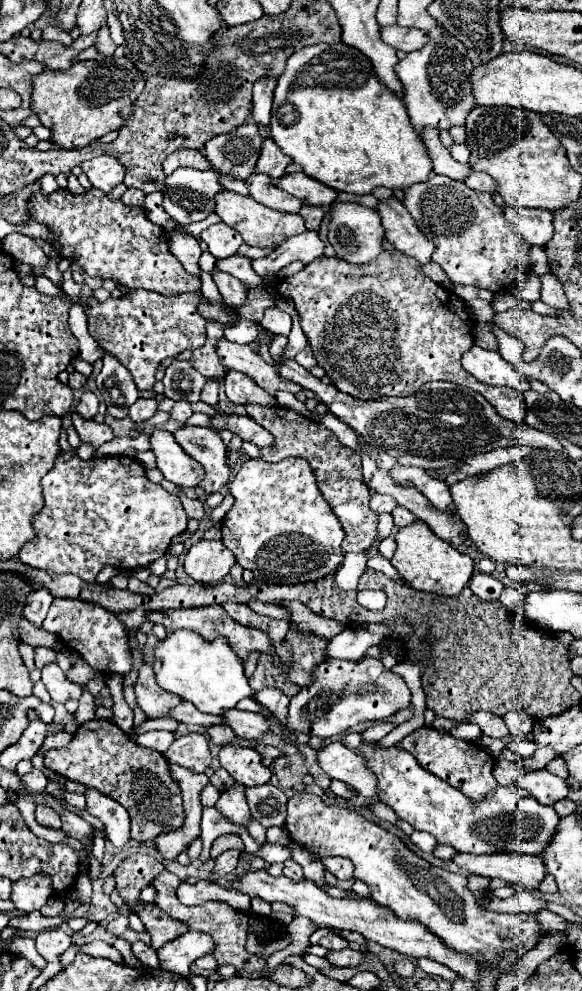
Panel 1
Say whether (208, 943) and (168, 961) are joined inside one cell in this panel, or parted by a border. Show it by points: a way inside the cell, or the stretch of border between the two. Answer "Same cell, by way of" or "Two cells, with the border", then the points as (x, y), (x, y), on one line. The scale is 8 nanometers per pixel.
Same cell, by way of (179, 952)

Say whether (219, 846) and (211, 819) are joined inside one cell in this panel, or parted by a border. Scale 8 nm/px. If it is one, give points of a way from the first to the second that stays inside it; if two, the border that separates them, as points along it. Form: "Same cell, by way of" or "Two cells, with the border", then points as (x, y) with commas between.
Two cells, with the border (212, 844), (216, 838), (219, 838), (224, 834), (238, 834), (238, 836), (241, 836), (242, 840), (244, 841), (245, 851)

